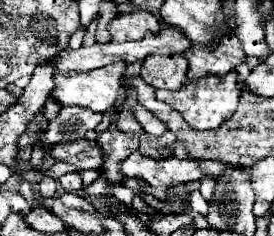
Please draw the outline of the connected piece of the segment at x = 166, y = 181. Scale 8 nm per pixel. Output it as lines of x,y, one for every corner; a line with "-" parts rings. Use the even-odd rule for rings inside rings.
139,151
131,153
123,163
121,171
125,177
137,177
147,181
155,189
165,189
177,183
201,181
203,177
221,179
221,173
227,171
227,165
217,161
199,161
199,159
151,159

